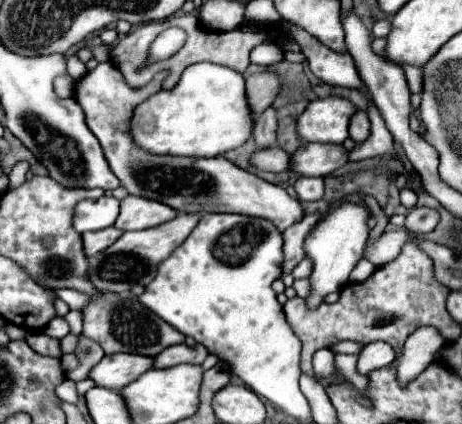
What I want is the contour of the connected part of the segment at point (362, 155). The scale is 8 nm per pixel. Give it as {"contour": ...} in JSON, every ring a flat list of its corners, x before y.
{"contour":[[367,96,367,102,369,102,367,114,371,120,371,136,369,140,365,140,363,144,357,144,357,148,349,152,349,160,355,162,355,160,365,160,365,158,375,158,375,156,391,156,397,159,398,155,393,148,391,132,385,128,385,122,369,96]]}

